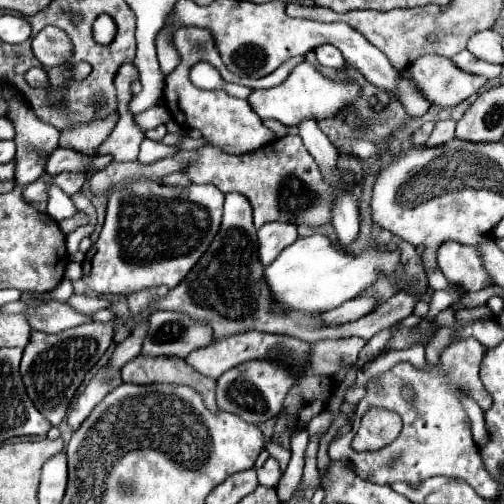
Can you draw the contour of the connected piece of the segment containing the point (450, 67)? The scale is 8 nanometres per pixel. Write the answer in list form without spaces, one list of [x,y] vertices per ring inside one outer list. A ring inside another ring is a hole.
[[[423,55],[411,67],[411,79],[423,91],[423,95],[439,105],[449,107],[457,105],[469,95],[477,93],[485,85],[485,77],[469,75],[457,69],[451,59],[439,55]]]

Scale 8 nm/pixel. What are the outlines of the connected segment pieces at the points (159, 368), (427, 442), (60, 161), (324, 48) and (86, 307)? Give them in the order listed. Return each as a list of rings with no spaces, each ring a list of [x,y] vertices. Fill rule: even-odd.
[[[135,357],[123,367],[123,381],[149,385],[149,383],[177,383],[193,387],[203,399],[205,405],[213,411],[215,405],[215,381],[209,377],[199,375],[193,371],[183,359],[179,357]]]
[[[467,339],[449,345],[441,353],[443,363],[439,367],[433,367],[431,371],[419,371],[409,363],[397,363],[391,371],[369,379],[365,385],[367,393],[359,403],[359,413],[355,421],[359,421],[369,407],[381,407],[401,415],[403,431],[391,445],[379,451],[357,453],[351,449],[351,439],[357,433],[359,423],[353,423],[353,429],[349,433],[343,433],[331,441],[329,457],[339,459],[345,465],[349,463],[349,467],[361,479],[377,485],[391,485],[395,481],[405,481],[417,487],[421,481],[429,477],[445,475],[465,479],[483,499],[495,499],[501,487],[483,469],[479,449],[471,437],[471,423],[459,403],[459,393],[463,393],[461,387],[465,387],[465,395],[473,397],[483,411],[491,407],[491,395],[485,391],[479,379],[479,363],[483,359],[483,353],[485,347],[481,343],[477,343],[475,339]],[[403,387],[409,387],[413,391],[413,397],[409,401],[406,401],[401,393]]]
[[[53,149],[47,157],[45,157],[45,173],[49,175],[57,175],[61,171],[91,171],[91,167],[95,171],[103,169],[109,161],[113,161],[111,155],[99,155],[99,157],[87,157],[81,155],[73,149]]]
[[[321,45],[321,47],[317,47],[315,49],[315,57],[317,57],[317,61],[321,65],[333,67],[333,69],[343,69],[343,63],[345,63],[341,51],[337,51],[337,47],[333,47],[333,45]]]
[[[71,295],[65,303],[79,313],[91,313],[97,309],[105,309],[109,305],[109,301],[105,301],[105,299],[93,299],[93,297],[85,297],[85,295]]]

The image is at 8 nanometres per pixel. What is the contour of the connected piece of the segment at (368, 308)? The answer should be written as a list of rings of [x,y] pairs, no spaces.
[[[357,297],[349,303],[343,303],[341,307],[335,307],[333,311],[325,311],[321,313],[321,323],[329,323],[329,325],[339,325],[339,323],[349,323],[349,321],[357,321],[363,315],[371,313],[375,309],[375,299],[373,297]]]

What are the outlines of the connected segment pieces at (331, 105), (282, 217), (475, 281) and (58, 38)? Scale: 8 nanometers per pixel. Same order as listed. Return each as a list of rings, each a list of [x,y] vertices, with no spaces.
[[[305,61],[299,63],[281,85],[271,89],[257,89],[247,101],[261,119],[277,119],[283,125],[295,127],[303,119],[333,117],[340,109],[353,105],[360,97],[361,90],[361,86],[355,81],[323,77],[311,63]]]
[[[299,135],[275,139],[273,143],[251,151],[249,155],[225,155],[211,145],[205,145],[197,151],[197,163],[183,169],[183,173],[191,179],[191,183],[211,183],[223,193],[245,195],[253,207],[255,229],[269,221],[295,223],[305,227],[321,227],[331,223],[333,205],[337,199],[335,187],[323,179],[317,161],[309,155]]]
[[[455,241],[443,243],[437,251],[437,263],[451,283],[461,283],[467,291],[479,291],[491,285],[475,247],[467,247]]]
[[[55,26],[55,35],[50,32],[43,32],[43,35],[37,35],[37,39],[32,41],[32,50],[35,57],[43,63],[43,67],[55,67],[71,57],[71,39],[60,28]]]

